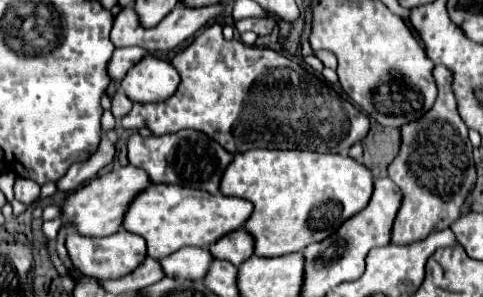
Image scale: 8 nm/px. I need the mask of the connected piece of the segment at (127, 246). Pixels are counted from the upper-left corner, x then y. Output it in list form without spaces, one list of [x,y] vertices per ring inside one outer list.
[[[70,231],[66,237],[66,251],[68,251],[72,265],[78,271],[82,271],[82,275],[98,277],[98,279],[118,279],[130,273],[132,269],[136,269],[136,265],[146,257],[146,243],[142,237],[132,235],[128,231],[118,231],[116,235],[96,237],[96,239],[82,237]]]

